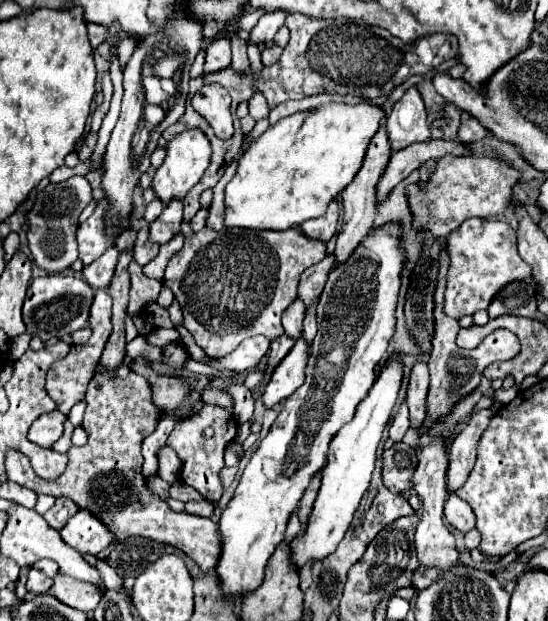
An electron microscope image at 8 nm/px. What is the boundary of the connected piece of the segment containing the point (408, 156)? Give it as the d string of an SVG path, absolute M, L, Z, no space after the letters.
M428 140L428 142L416 142L400 152L394 152L388 162L388 168L384 170L384 174L376 186L378 204L384 202L388 198L388 194L394 190L394 186L400 184L404 178L408 178L408 174L412 170L420 168L420 164L424 164L430 158L442 158L446 154L464 156L464 154L468 154L468 150L460 142Z

